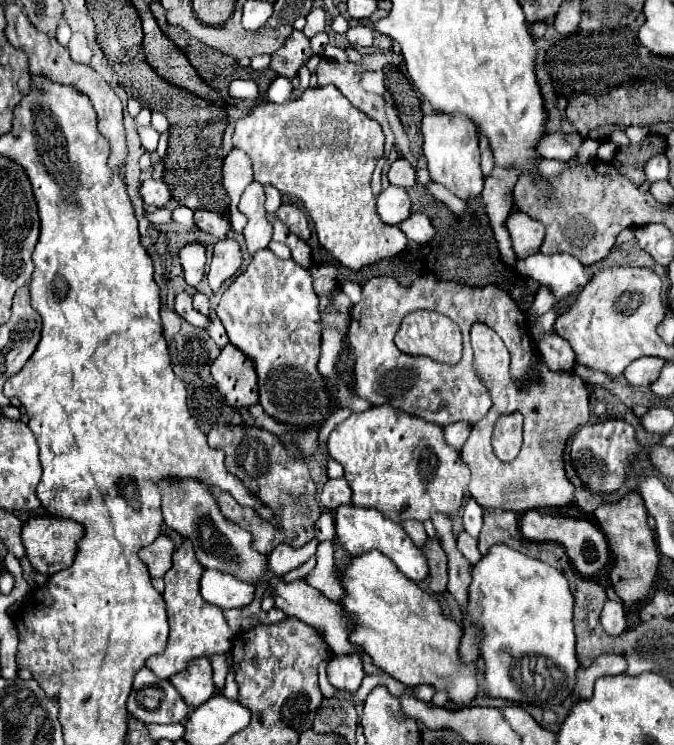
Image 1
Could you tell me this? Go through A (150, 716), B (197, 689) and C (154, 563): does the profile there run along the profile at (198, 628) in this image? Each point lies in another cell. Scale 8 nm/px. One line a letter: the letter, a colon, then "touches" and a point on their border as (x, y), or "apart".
A: touches (155, 673)
B: touches (188, 665)
C: touches (171, 562)

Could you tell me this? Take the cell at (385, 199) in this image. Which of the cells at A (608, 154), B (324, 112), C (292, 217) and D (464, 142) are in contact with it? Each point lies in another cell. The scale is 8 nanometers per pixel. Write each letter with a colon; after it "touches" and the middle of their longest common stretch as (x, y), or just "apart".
A: apart
B: touches (380, 217)
C: apart
D: apart

